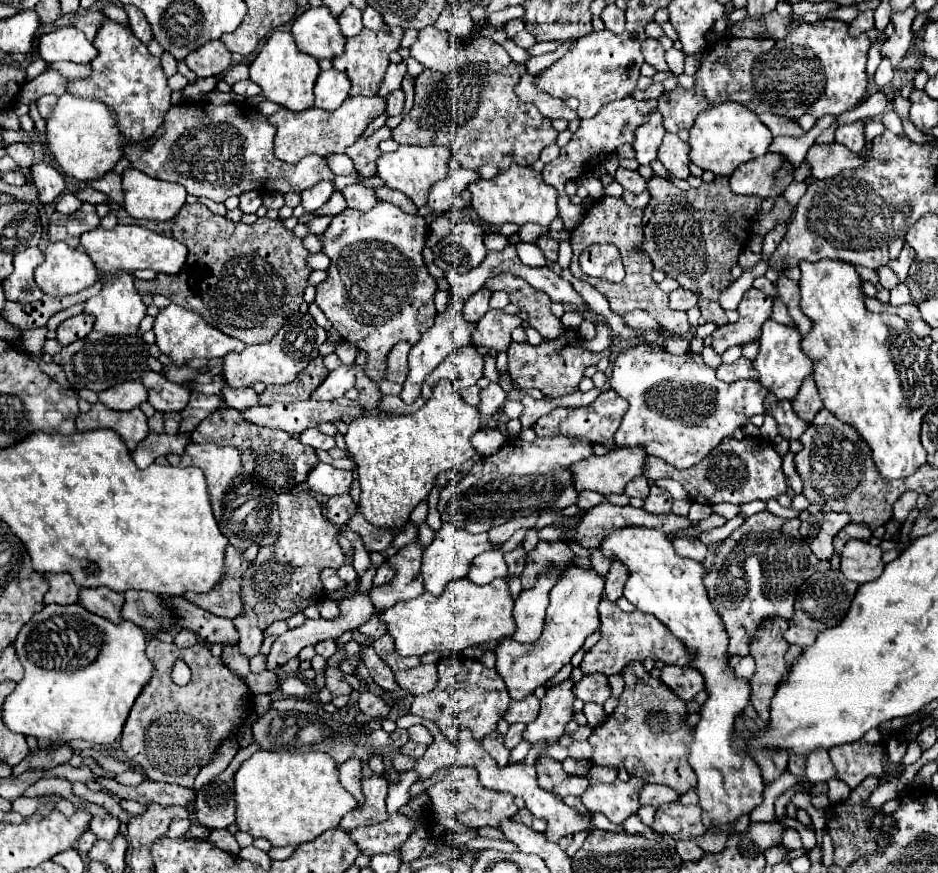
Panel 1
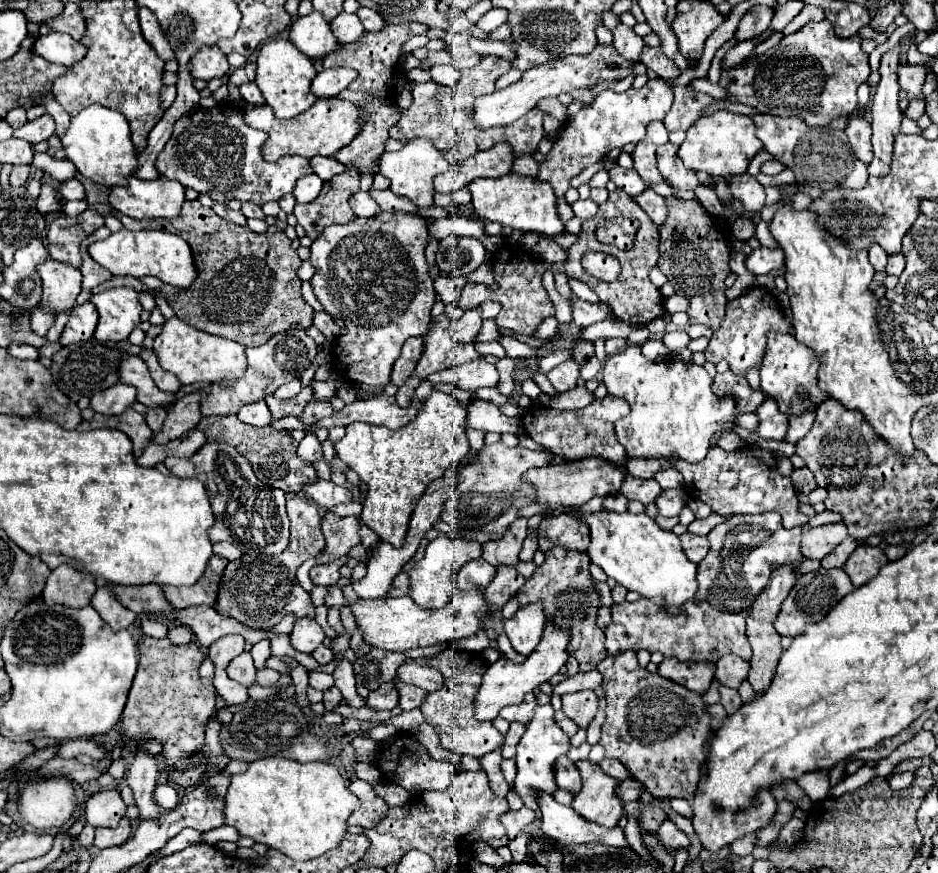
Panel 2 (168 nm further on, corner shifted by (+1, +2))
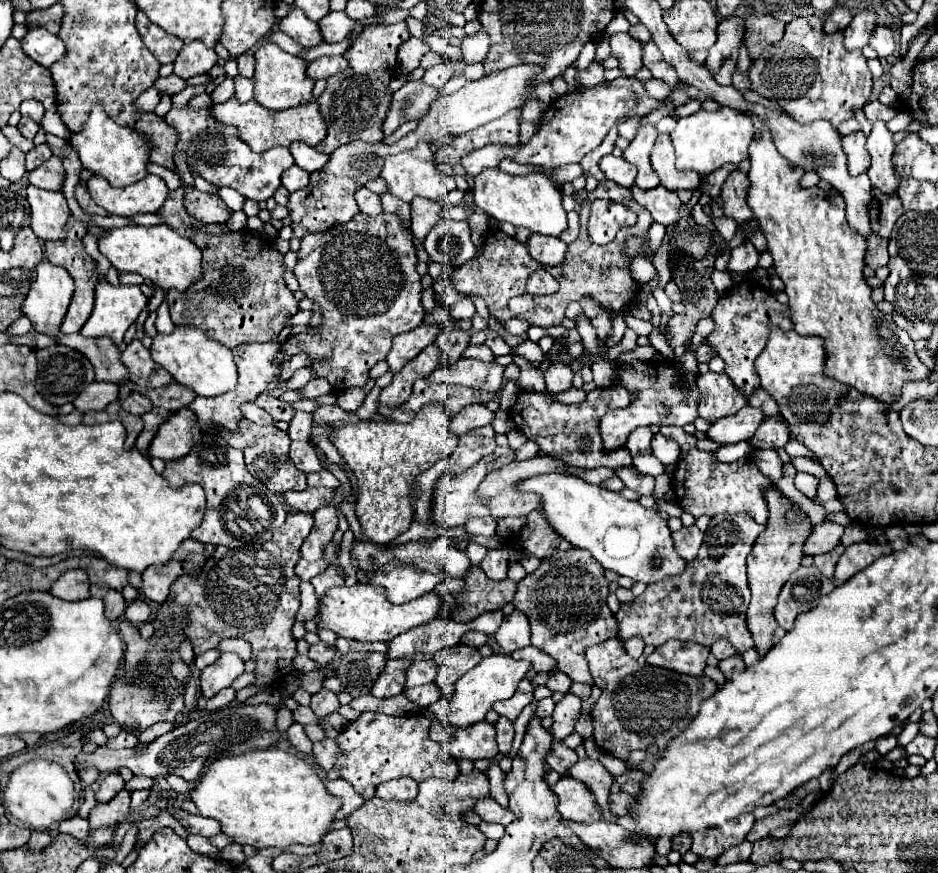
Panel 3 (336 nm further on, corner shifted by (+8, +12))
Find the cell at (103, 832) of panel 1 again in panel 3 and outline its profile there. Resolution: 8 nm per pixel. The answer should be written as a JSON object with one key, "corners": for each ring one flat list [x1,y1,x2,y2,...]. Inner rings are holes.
{"corners":[[109,773,109,775,105,775,105,779,101,781,101,789,95,793,95,799,97,799,99,803,111,801,111,799,123,789,123,785,125,785,125,781,121,779,119,773]]}

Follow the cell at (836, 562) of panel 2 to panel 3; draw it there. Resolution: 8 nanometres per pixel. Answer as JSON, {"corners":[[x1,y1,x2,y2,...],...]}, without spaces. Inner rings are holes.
{"corners":[[837,545,831,553,827,553,827,555,817,555,815,557,815,567,825,575,825,577,829,577,829,579,833,579,833,571,835,571,835,565,837,565,837,561,839,561,839,557,841,557,841,553,845,551,845,547,843,545]]}

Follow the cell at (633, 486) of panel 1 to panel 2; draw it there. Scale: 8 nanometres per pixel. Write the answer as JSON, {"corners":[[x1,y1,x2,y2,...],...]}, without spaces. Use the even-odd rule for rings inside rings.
{"corners":[[626,475,626,483,622,483,622,491,620,493,626,499,636,499,636,501,648,505,648,503,652,503,658,497,660,491,662,489,660,489,660,485,654,479,646,481,646,479,636,479,636,477]]}

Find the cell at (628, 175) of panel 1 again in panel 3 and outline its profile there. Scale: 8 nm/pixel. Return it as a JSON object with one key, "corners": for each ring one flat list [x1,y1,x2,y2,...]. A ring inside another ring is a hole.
{"corners":[[605,155,601,159,601,171,609,181,615,181,617,185,623,185,623,187,633,187,633,181,637,175,635,165,631,165,623,157,613,157,613,155]]}

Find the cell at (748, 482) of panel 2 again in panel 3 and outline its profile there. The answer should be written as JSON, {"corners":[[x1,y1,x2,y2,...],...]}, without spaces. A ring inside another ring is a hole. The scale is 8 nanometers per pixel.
{"corners":[[663,427,663,435,675,439,681,445,681,457,673,473,673,487,677,503,683,507,683,511,691,513,693,517,747,513,759,525,767,523,767,503,763,501,763,489,769,489,773,483,757,469,751,457,743,457,733,463,719,463,711,453,697,451,697,439,693,435,687,435,681,427]]}

